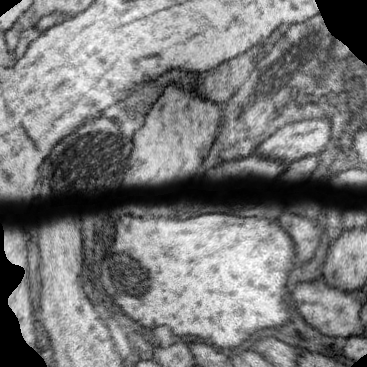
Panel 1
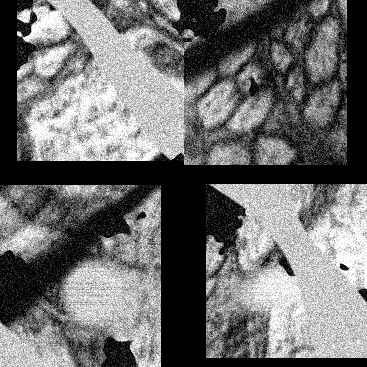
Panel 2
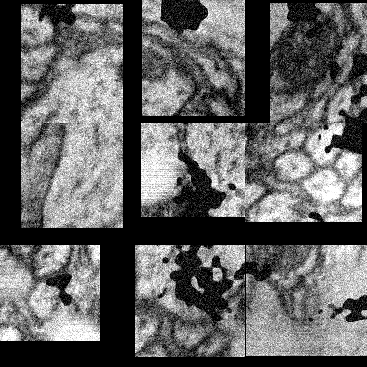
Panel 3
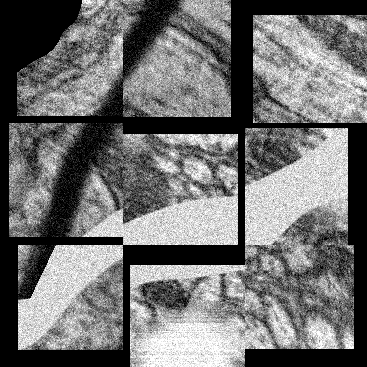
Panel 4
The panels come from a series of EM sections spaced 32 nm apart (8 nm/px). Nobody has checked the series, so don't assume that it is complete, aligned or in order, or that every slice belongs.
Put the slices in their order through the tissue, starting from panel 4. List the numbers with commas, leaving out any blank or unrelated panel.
4, 1, 3, 2

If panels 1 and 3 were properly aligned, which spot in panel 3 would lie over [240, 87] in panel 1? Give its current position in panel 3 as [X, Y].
[30, 163]

